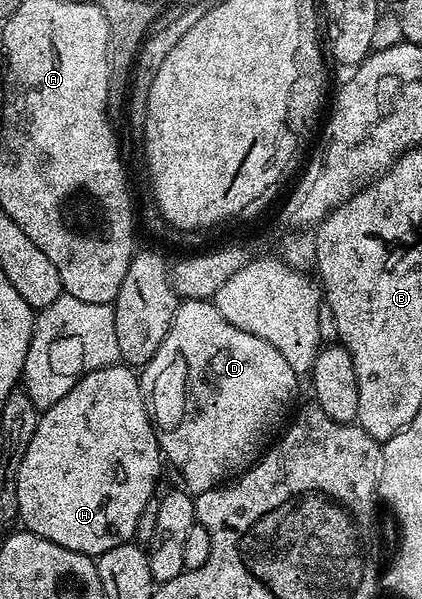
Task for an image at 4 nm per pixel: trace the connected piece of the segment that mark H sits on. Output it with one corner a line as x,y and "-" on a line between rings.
122,363
106,365
104,369
98,369
80,377
78,383
67,392
65,399
42,410
37,431
33,431
33,439
29,439
25,459
21,459
17,471
17,517
27,524
24,525
26,532
41,535
69,551
77,551
92,559
98,559
105,551
118,545
128,544
134,538
137,519
141,519
141,511
145,511
145,503
149,503
149,499
157,493
155,484
159,481
159,461
161,462
159,434
155,432
151,414
147,408
147,398
136,370

